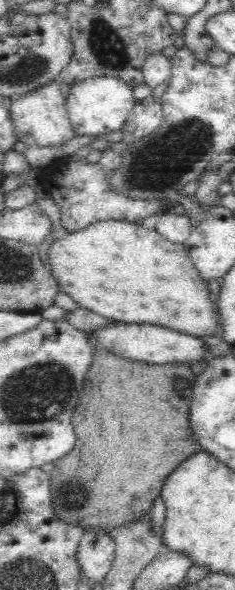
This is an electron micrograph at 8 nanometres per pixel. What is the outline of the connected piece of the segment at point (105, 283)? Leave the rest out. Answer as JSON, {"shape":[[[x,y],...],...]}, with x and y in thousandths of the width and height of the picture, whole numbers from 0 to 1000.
{"shape":[[[413,373],[226,408],[200,441],[183,442],[187,451],[260,495],[285,497],[336,522],[374,524],[472,546],[677,551],[834,571],[932,564],[928,525],[911,525],[885,481],[847,469],[800,424],[783,414],[702,407],[660,386],[536,373]]]}

